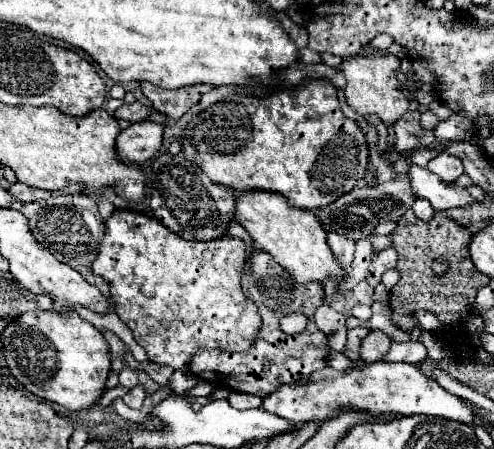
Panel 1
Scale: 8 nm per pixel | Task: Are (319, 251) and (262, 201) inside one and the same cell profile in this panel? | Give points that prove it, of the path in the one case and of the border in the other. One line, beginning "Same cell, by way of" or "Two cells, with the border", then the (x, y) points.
Same cell, by way of (291, 226)

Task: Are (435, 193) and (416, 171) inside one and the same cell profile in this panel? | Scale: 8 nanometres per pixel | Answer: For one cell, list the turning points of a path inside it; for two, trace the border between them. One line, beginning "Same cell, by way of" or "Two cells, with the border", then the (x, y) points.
Same cell, by way of (424, 183)

